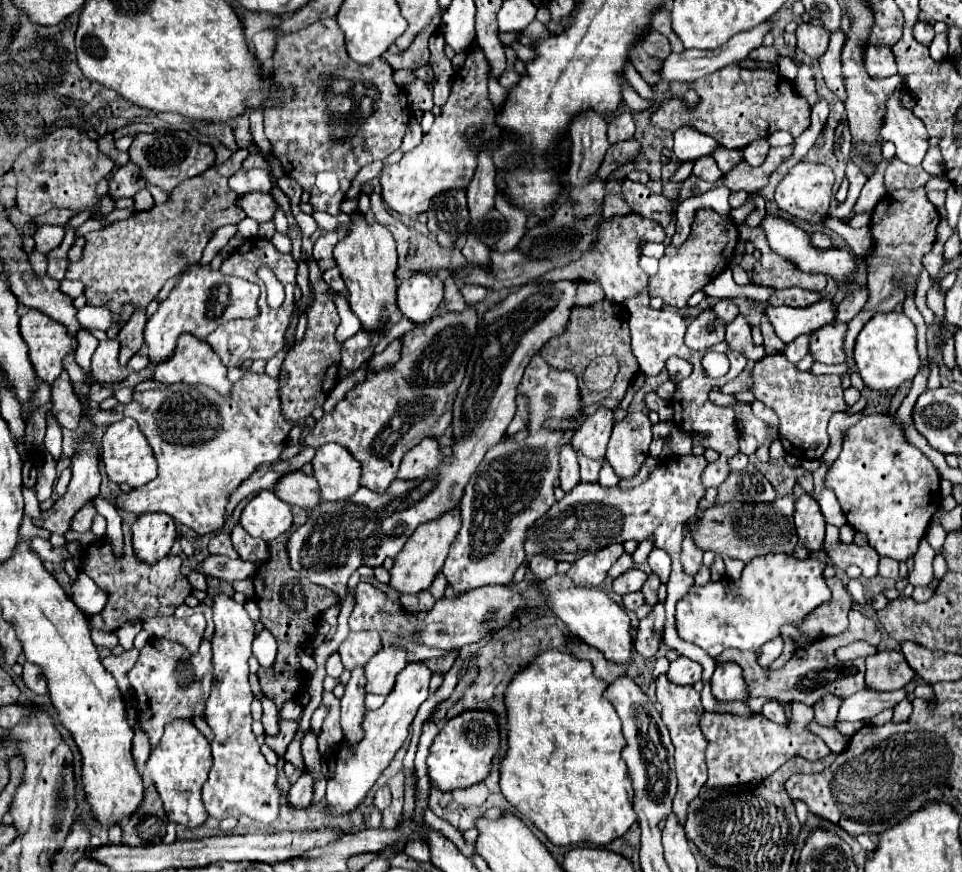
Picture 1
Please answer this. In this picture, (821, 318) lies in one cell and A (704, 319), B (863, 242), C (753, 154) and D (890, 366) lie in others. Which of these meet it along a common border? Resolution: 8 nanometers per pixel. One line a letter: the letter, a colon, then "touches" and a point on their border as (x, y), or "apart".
A: apart
B: apart
C: apart
D: apart

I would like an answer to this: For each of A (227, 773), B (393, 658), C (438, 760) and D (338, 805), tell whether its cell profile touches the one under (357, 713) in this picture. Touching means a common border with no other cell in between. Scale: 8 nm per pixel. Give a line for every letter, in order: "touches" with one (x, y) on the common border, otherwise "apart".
A: apart
B: touches (366, 679)
C: apart
D: touches (362, 732)

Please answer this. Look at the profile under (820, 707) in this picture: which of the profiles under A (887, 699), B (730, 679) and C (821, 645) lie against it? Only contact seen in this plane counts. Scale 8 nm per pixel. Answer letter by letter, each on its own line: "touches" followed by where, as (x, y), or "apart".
A: touches (838, 710)
B: apart
C: touches (826, 693)

